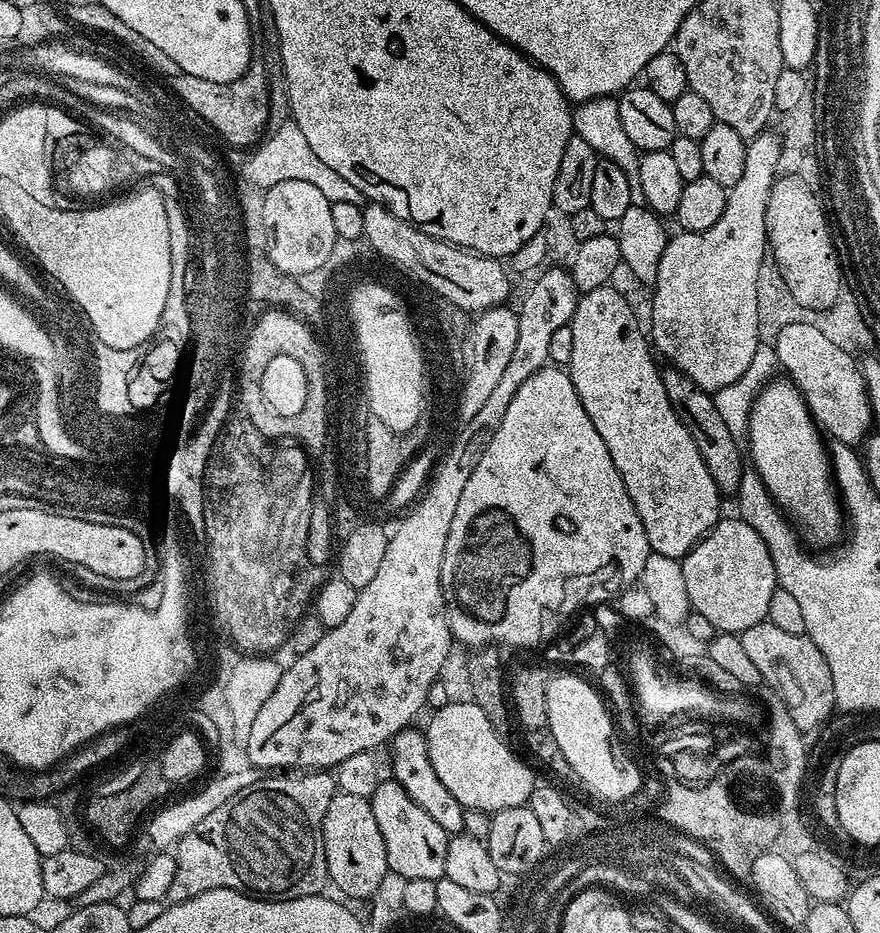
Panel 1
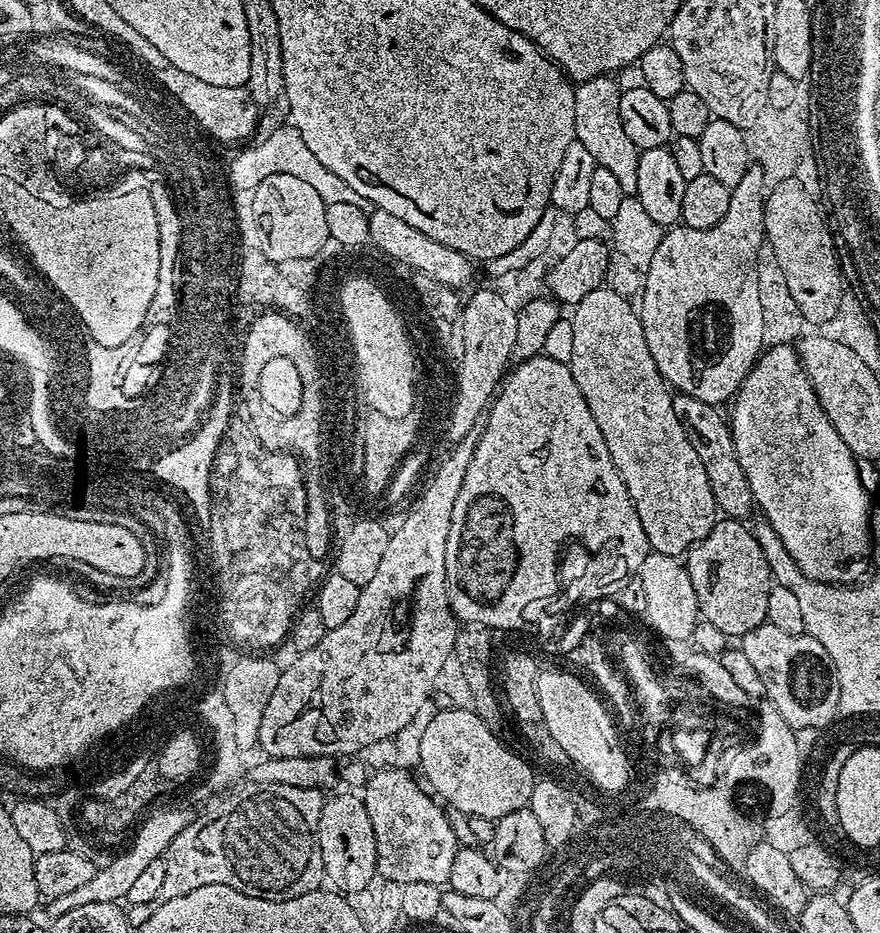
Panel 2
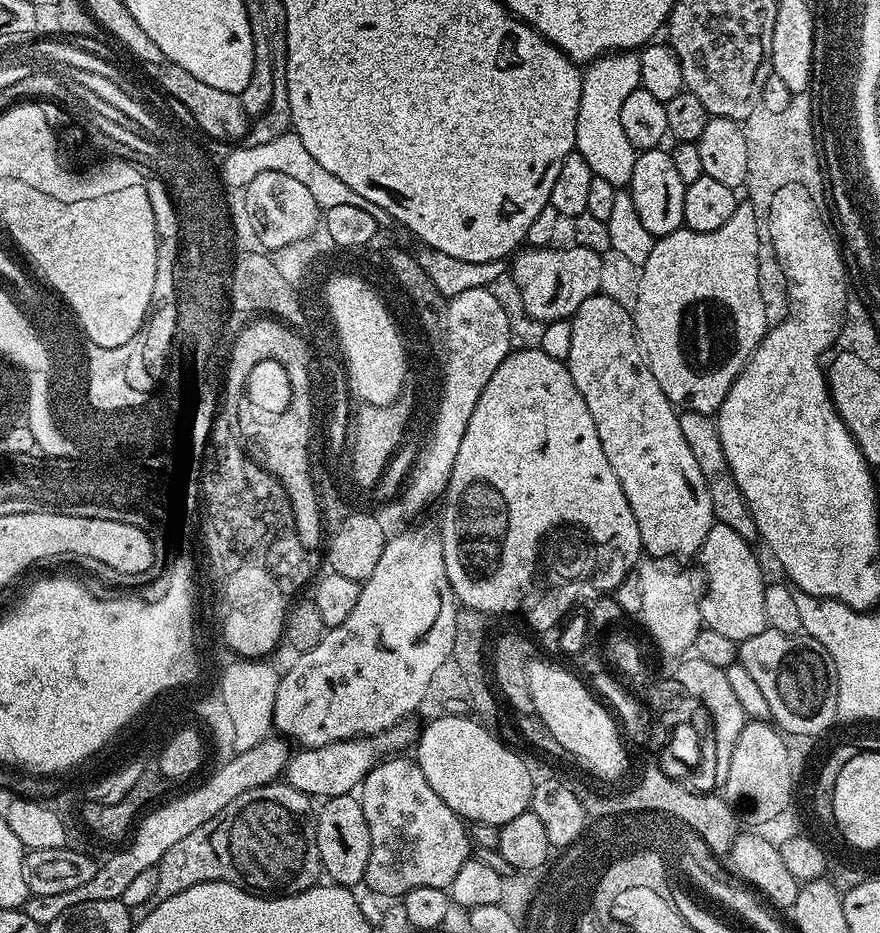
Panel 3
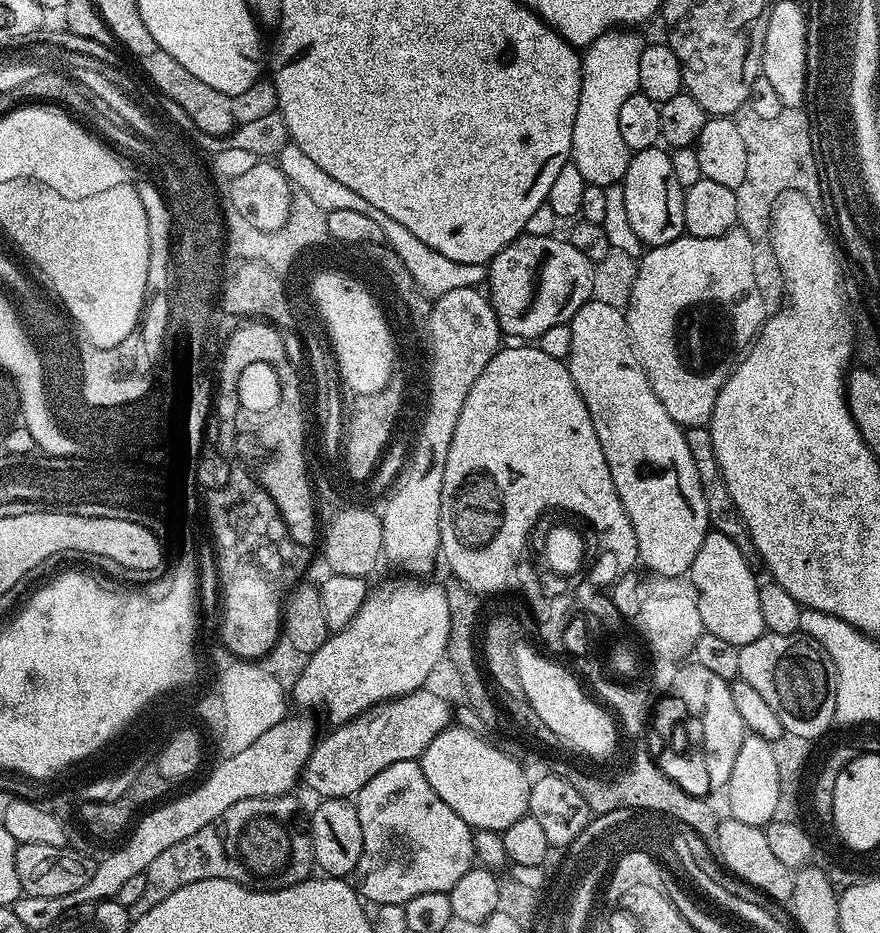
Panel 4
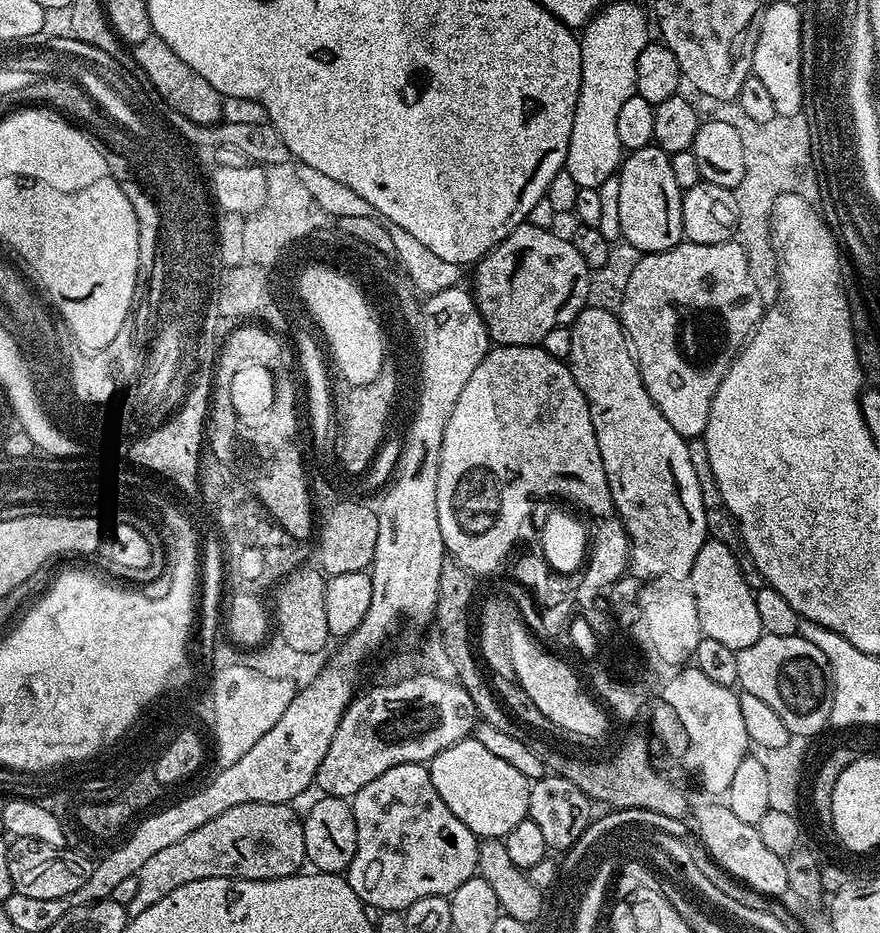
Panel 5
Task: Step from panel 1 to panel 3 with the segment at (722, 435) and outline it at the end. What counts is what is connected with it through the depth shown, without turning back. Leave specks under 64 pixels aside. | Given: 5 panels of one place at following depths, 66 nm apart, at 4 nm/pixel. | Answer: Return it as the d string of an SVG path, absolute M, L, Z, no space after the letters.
M701 412L679 413L682 426L682 438L686 438L686 446L694 453L698 461L698 470L702 470L702 478L706 478L706 490L710 494L710 506L715 523L730 526L747 544L755 545L758 540L756 523L750 514L750 506L746 506L746 498L742 498L742 490L738 490L738 482L734 482L734 474L726 462L726 450L722 450L722 438L718 434L718 426L712 416Z

